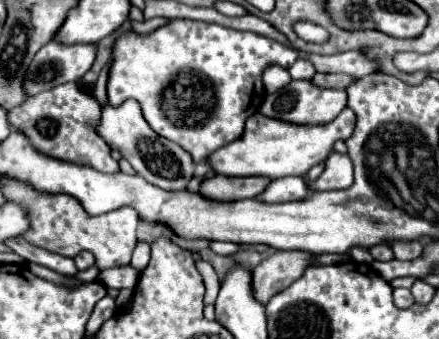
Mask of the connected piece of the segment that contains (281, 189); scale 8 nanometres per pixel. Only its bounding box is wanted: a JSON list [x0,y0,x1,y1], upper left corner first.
[255,176,307,204]

